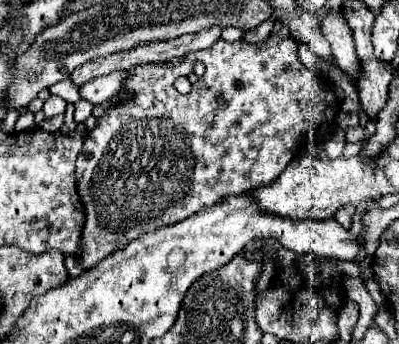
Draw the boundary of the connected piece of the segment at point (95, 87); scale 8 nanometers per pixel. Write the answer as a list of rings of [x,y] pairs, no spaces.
[[[112,72],[108,76],[94,78],[84,86],[80,86],[80,98],[88,100],[92,106],[100,106],[118,94],[124,78],[126,78],[126,72]]]

